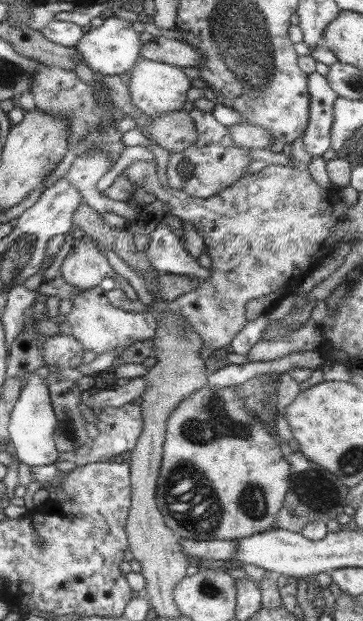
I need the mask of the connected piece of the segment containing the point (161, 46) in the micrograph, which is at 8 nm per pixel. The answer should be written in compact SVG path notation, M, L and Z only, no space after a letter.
M157 36L141 46L141 58L179 68L196 67L199 69L203 55L183 41Z

